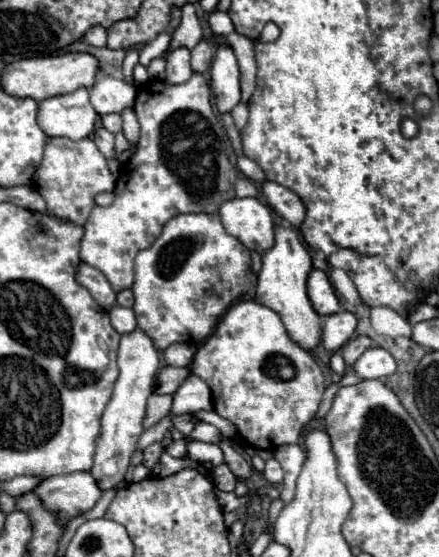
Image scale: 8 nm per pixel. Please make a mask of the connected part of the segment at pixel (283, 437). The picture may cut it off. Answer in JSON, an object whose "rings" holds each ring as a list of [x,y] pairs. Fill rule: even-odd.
{"rings":[[[251,299],[237,301],[233,307],[229,307],[229,311],[215,327],[213,335],[197,349],[191,363],[191,373],[201,377],[211,387],[215,411],[221,417],[229,419],[243,439],[247,439],[251,445],[259,449],[271,451],[287,443],[299,443],[303,427],[317,413],[321,395],[325,391],[321,367],[317,359],[311,355],[311,351],[299,347],[289,339],[275,311]]]}

